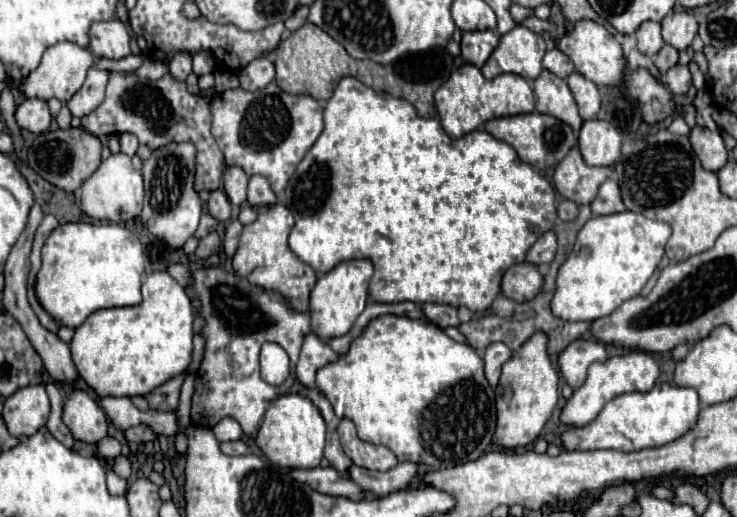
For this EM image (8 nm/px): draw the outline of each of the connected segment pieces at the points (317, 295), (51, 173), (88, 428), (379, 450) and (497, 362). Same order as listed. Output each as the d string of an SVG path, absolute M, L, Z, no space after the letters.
M344 260L316 282L310 292L310 316L312 316L312 332L322 340L330 340L336 336L344 336L354 326L356 318L362 314L368 300L368 282L372 276L372 262L362 260Z
M58 128L54 132L42 132L34 138L34 144L28 152L28 164L38 176L48 180L50 184L66 192L74 192L98 168L100 152L102 152L100 140L90 132L84 132L84 128L68 128L68 130Z
M74 390L64 402L64 424L70 428L74 440L98 444L108 436L108 422L94 396L84 390Z
M346 418L338 426L338 436L340 436L340 444L342 444L346 456L356 466L386 472L386 470L390 470L390 468L394 468L398 464L398 458L386 446L376 446L376 444L360 440L356 436L354 424L350 420L346 420Z
M502 342L490 344L486 348L486 352L484 352L484 368L486 368L486 378L492 384L492 388L496 388L496 384L500 380L502 366L510 360L510 356L512 356L512 350Z

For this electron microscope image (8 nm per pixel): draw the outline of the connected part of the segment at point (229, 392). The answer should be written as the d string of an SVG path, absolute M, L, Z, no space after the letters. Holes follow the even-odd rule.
M198 268L192 270L192 282L186 286L186 294L190 300L198 300L200 308L198 314L204 318L202 326L202 336L206 340L204 356L200 362L200 370L196 374L196 384L194 384L194 394L192 394L192 424L202 426L202 428L214 428L222 418L234 418L244 434L252 434L258 430L258 424L268 408L268 404L282 392L282 388L288 384L292 386L294 382L294 366L300 354L302 346L302 336L308 334L308 316L296 312L278 292L268 292L260 286L250 284L248 280L236 276L234 272L226 272L222 268ZM264 342L274 342L278 346L284 346L290 356L290 376L284 386L272 386L262 380L260 376L260 366L258 366L258 354Z

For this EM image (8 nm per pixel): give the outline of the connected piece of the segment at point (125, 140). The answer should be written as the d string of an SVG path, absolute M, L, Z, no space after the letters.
M120 134L120 146L122 146L122 152L132 158L138 150L138 140L132 134Z

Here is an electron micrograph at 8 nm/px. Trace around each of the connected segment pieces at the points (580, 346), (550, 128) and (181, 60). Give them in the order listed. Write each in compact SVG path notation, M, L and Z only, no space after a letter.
M574 340L558 358L560 372L572 388L580 388L586 380L588 366L596 360L606 360L606 348L598 340Z
M540 112L488 120L488 124L484 124L484 130L488 134L496 136L498 140L504 140L506 144L512 144L512 148L516 150L520 160L524 160L526 164L532 164L536 170L554 168L568 154L568 150L576 146L576 134L568 124L560 122L554 116L540 114Z
M184 52L176 54L176 56L172 58L172 62L168 64L172 78L176 78L176 80L180 80L180 82L186 82L186 78L188 78L190 72L192 72L192 66L190 66L190 64L192 64L190 54L184 54Z

